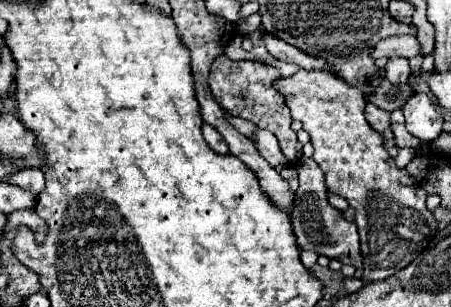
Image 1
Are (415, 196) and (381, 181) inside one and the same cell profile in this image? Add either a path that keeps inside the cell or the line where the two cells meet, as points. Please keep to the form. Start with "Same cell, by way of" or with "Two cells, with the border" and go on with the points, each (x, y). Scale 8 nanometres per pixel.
Same cell, by way of (397, 196)

